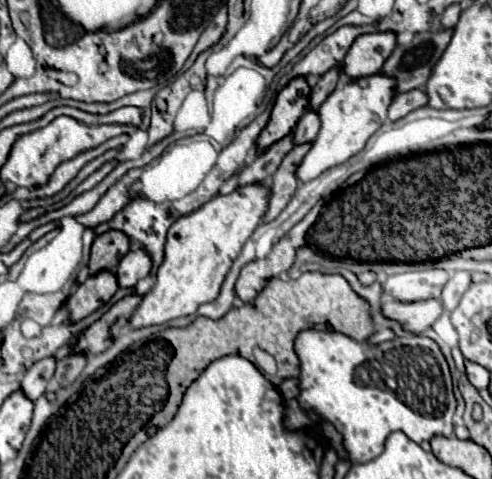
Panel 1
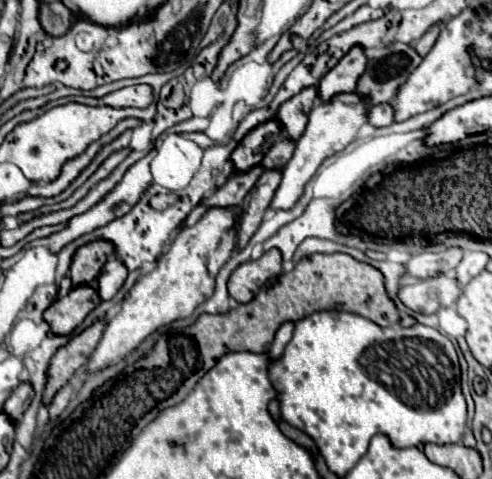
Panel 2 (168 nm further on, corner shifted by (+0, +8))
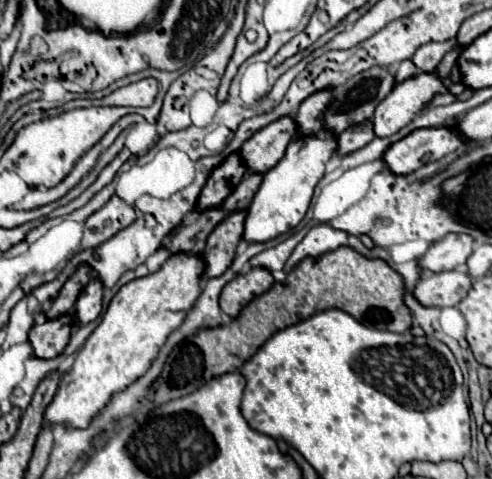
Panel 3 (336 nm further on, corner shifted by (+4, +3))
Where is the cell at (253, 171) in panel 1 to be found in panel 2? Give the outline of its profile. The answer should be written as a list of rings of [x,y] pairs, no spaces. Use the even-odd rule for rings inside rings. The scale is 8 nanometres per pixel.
[[[258,164],[256,168],[250,168],[248,172],[236,172],[224,186],[220,186],[216,192],[206,196],[206,206],[238,206],[244,202],[244,196],[252,190],[252,186],[258,182],[264,168]]]

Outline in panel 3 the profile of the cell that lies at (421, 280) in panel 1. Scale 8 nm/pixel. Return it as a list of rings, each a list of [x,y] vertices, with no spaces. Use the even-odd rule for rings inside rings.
[[[448,233],[432,249],[426,251],[426,255],[420,259],[420,267],[430,271],[458,269],[470,257],[472,245],[474,239],[468,237],[466,233]]]

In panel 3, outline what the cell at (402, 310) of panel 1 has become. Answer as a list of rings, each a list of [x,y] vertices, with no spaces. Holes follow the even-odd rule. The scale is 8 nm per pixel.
[[[456,269],[440,271],[424,277],[416,285],[414,295],[422,305],[454,307],[464,299],[470,285],[472,285],[472,279],[464,271],[456,271]]]

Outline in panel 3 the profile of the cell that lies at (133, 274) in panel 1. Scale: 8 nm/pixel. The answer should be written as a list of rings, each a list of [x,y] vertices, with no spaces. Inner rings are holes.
[[[94,279],[82,289],[74,305],[74,327],[88,325],[100,315],[100,311],[102,311],[102,283]]]

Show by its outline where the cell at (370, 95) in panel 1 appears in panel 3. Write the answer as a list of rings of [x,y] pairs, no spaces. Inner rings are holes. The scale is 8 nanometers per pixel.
[[[324,131],[314,137],[304,137],[300,141],[292,141],[286,149],[286,155],[278,161],[278,165],[272,167],[268,173],[264,173],[262,183],[254,193],[254,199],[246,211],[242,241],[266,243],[294,229],[304,219],[314,195],[314,187],[322,179],[324,167],[328,159],[334,155],[334,149],[336,149],[336,137],[330,131]]]

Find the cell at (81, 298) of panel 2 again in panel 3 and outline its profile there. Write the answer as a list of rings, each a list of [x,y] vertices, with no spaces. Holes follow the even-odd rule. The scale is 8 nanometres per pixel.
[[[70,313],[70,315],[62,315],[58,319],[46,321],[42,325],[34,325],[28,333],[28,341],[34,349],[34,357],[40,357],[40,359],[58,357],[70,339],[72,321],[74,321],[74,317]]]

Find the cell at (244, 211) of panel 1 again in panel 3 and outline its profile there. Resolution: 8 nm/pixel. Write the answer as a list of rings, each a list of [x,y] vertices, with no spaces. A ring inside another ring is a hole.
[[[178,253],[172,255],[158,273],[134,279],[126,283],[110,301],[100,325],[90,333],[86,339],[84,347],[74,359],[74,365],[62,375],[62,381],[58,385],[58,391],[50,405],[44,411],[44,419],[50,427],[62,423],[66,427],[74,429],[86,429],[90,421],[100,413],[110,403],[110,397],[118,391],[128,389],[134,381],[138,381],[152,365],[152,361],[158,357],[158,349],[166,343],[166,337],[178,329],[186,317],[186,313],[192,309],[200,295],[200,275],[204,271],[204,261],[200,255],[188,255],[188,253]]]

